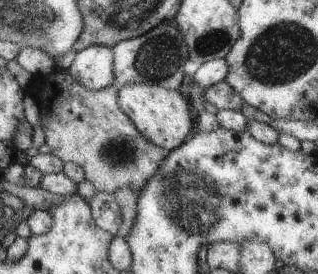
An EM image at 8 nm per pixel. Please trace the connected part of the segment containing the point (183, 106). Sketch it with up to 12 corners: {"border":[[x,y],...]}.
{"border":[[159,85],[119,88],[121,110],[169,152],[193,127],[191,102]]}

